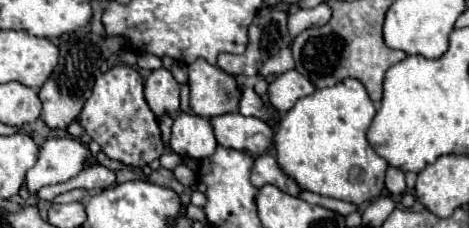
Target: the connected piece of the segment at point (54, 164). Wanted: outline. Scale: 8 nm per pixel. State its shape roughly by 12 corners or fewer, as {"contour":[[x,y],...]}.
{"contour":[[48,139],[26,173],[30,193],[76,177],[88,159],[80,139]]}

